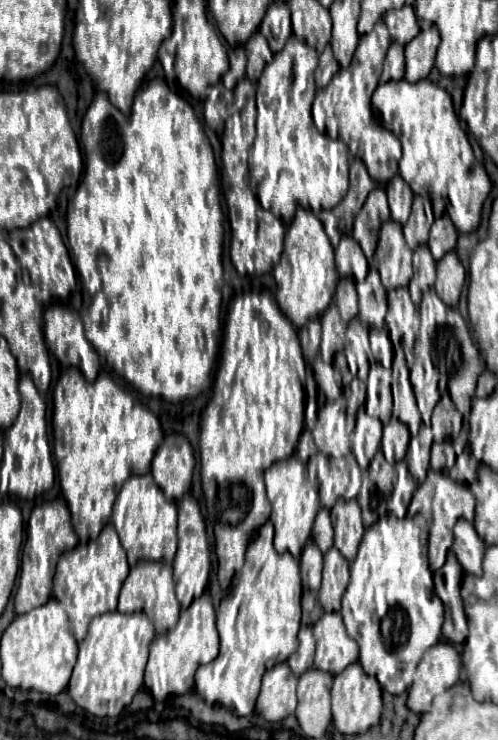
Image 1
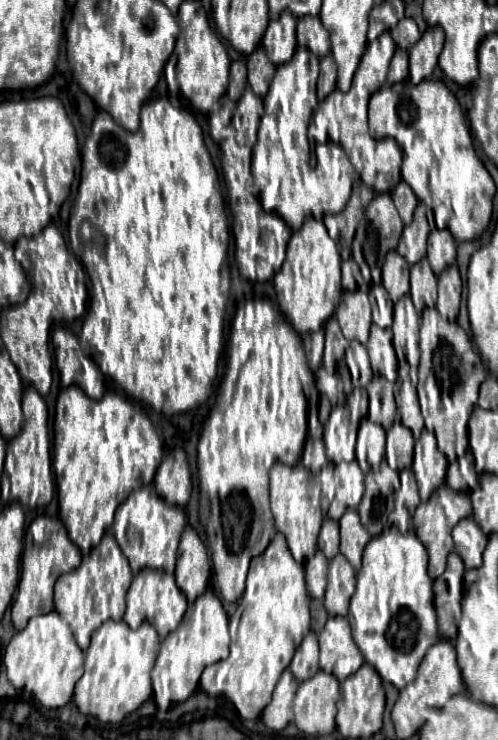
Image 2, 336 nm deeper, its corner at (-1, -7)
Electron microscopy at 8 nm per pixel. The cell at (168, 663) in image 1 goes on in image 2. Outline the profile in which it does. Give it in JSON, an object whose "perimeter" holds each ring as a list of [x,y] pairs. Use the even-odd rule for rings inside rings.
{"perimeter":[[[207,590],[189,605],[180,626],[163,640],[157,654],[157,662],[151,672],[153,698],[159,710],[169,708],[171,704],[185,702],[197,690],[203,668],[229,656],[231,638],[228,623],[229,617],[213,590]]]}

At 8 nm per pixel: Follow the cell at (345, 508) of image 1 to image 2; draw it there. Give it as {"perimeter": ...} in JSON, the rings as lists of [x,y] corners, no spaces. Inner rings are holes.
{"perimeter":[[[347,510],[341,516],[339,526],[341,526],[341,554],[351,562],[355,570],[359,570],[363,548],[371,540],[371,536],[365,530],[365,526],[361,526],[357,518],[357,510]]]}

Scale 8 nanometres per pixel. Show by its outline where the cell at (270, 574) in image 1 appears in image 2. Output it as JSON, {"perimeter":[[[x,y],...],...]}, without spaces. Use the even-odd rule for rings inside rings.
{"perimeter":[[[277,532],[267,550],[251,562],[247,588],[239,600],[241,622],[237,638],[231,644],[231,656],[203,670],[199,680],[201,690],[209,696],[222,697],[221,707],[226,704],[224,701],[233,702],[240,720],[259,719],[261,710],[269,704],[277,678],[291,664],[297,646],[309,632],[309,602],[304,565],[293,560],[285,536]]]}

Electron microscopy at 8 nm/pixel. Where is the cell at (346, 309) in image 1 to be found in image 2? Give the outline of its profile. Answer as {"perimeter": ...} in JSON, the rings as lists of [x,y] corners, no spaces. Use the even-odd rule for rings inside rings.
{"perimeter":[[[343,292],[341,302],[335,310],[335,318],[339,320],[339,326],[347,340],[359,340],[365,344],[371,326],[371,304],[367,292]]]}

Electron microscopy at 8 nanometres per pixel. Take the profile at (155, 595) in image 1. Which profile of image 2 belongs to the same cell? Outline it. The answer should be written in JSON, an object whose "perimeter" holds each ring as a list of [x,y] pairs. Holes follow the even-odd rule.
{"perimeter":[[[145,568],[133,578],[129,587],[129,592],[127,592],[127,610],[125,610],[123,620],[131,628],[139,628],[143,622],[151,622],[155,626],[159,638],[165,638],[167,634],[171,634],[173,630],[177,630],[177,626],[179,626],[185,610],[187,610],[187,600],[183,596],[183,592],[177,588],[173,574]]]}

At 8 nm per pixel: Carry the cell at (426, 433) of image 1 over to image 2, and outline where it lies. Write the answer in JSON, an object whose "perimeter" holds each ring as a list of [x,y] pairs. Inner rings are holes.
{"perimeter":[[[424,430],[415,442],[411,468],[419,484],[421,502],[427,502],[431,492],[437,490],[445,482],[445,468],[447,467],[448,461],[438,450],[434,433]]]}

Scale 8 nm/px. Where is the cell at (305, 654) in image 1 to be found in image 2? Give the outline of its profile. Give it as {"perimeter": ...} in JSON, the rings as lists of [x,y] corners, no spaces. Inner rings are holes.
{"perimeter":[[[309,632],[305,638],[303,638],[303,642],[301,642],[301,646],[299,646],[299,650],[295,652],[295,658],[293,658],[293,662],[291,662],[291,672],[293,672],[293,676],[299,680],[299,682],[303,682],[305,678],[311,678],[315,672],[319,672],[319,646],[317,646],[317,636],[313,634],[313,632]]]}

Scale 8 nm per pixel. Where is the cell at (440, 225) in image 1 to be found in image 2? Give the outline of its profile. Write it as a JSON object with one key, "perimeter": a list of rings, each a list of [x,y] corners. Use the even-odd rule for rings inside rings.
{"perimeter":[[[433,230],[429,234],[427,258],[431,262],[435,276],[439,276],[449,264],[455,262],[455,250],[457,250],[457,242],[449,234],[449,230]]]}

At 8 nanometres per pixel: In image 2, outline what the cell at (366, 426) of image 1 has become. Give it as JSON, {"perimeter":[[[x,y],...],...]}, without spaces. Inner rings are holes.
{"perimeter":[[[363,418],[357,436],[357,462],[361,470],[365,474],[369,470],[377,470],[383,456],[385,456],[385,430],[379,424]]]}

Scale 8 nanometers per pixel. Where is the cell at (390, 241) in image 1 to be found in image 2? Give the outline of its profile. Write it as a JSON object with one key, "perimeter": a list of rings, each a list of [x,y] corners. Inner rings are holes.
{"perimeter":[[[391,250],[385,258],[381,272],[383,272],[383,286],[393,298],[393,302],[397,302],[403,294],[409,293],[410,265],[401,254]]]}

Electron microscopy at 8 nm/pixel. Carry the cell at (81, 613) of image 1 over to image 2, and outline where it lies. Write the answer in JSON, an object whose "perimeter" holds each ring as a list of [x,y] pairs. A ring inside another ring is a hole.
{"perimeter":[[[107,532],[88,555],[82,558],[79,568],[61,574],[54,587],[54,609],[59,612],[69,624],[71,634],[81,650],[87,650],[89,638],[101,622],[107,618],[122,620],[126,609],[127,588],[133,579],[133,574],[125,556],[121,554],[117,542],[113,542],[113,534]]]}

